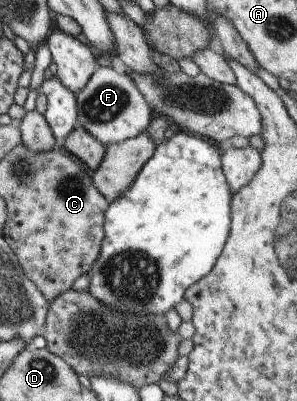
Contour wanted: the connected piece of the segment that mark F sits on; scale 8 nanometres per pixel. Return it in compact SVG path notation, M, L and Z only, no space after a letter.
M97 67L86 84L75 94L75 122L103 147L134 138L146 130L152 114L130 77L110 67Z

